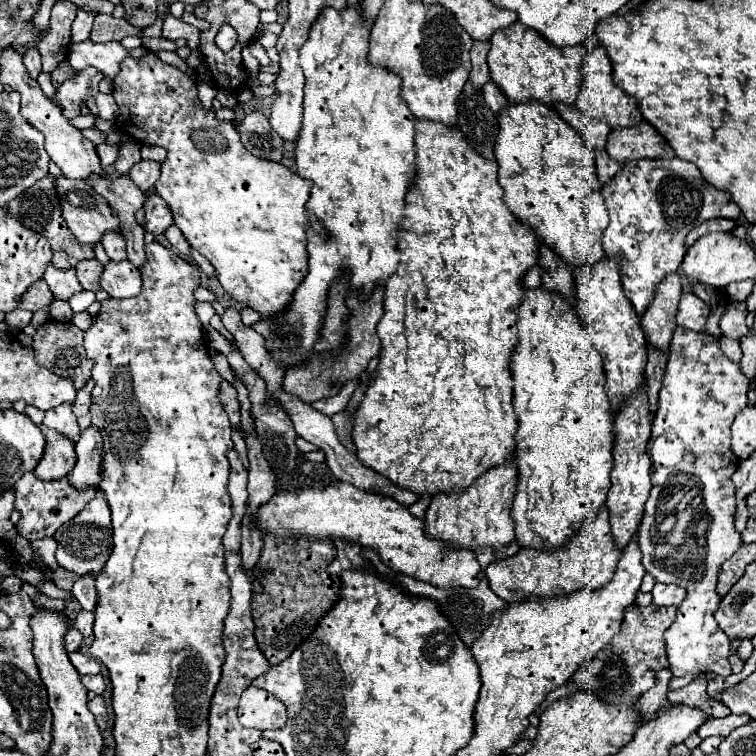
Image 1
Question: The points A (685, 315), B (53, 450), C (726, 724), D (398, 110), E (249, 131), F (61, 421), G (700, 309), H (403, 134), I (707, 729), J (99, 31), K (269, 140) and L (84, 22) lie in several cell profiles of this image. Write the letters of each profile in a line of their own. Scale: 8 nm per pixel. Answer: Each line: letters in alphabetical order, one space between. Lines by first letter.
A G
B
C I
D H
E K
F
J
L

